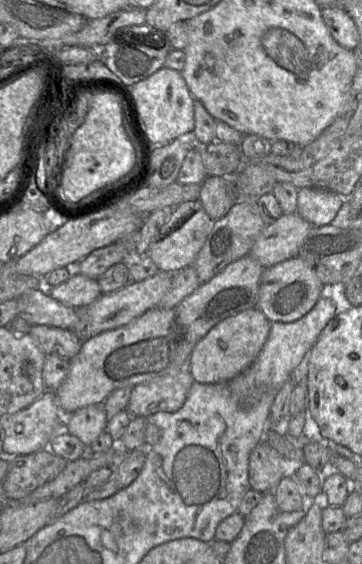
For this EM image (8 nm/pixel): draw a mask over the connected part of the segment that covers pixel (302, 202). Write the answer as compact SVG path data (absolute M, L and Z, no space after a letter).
M302 187L297 192L296 213L313 227L324 226L335 218L344 200L344 197L331 190Z

